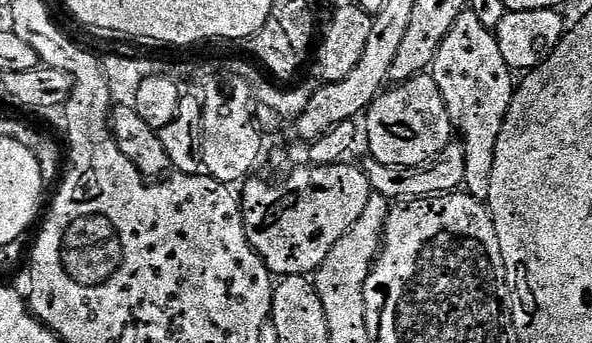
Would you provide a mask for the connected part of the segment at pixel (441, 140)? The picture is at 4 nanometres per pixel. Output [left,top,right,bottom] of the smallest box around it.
[363,72,454,170]

